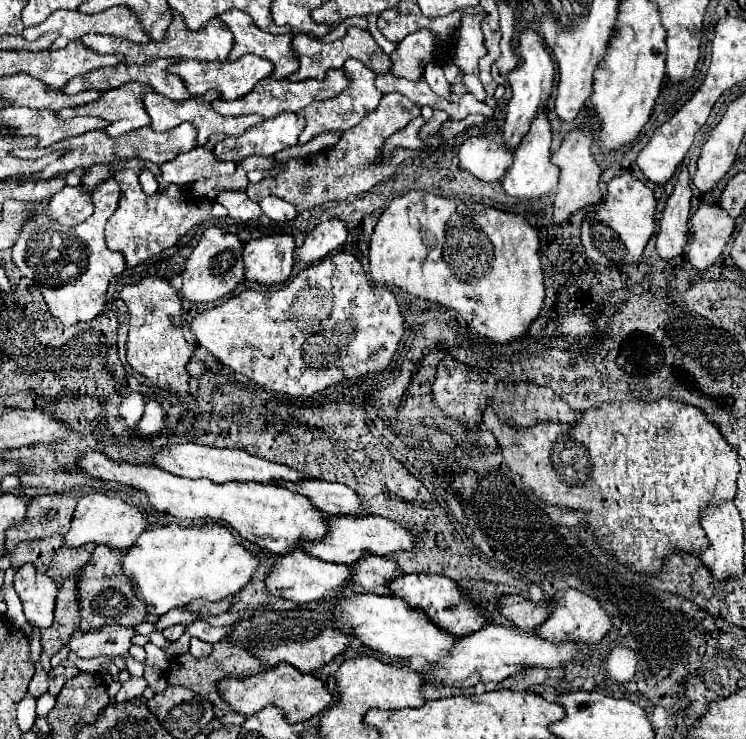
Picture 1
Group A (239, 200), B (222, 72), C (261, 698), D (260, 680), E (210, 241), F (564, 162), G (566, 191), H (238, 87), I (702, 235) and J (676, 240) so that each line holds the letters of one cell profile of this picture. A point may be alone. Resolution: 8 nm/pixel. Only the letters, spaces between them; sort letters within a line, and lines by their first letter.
A
B H
C D
E
F G
I
J

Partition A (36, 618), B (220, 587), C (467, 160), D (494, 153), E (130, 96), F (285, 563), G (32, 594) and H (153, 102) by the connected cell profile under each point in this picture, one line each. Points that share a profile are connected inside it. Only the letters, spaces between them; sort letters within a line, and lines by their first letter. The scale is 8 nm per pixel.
A G
B
C D
E
F
H

